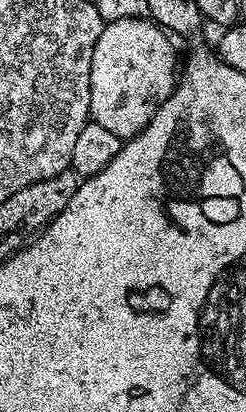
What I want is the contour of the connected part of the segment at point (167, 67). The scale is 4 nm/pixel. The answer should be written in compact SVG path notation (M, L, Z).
M149 17L125 18L103 25L90 65L90 116L93 122L108 128L112 136L135 138L174 91L180 62L174 59L169 37Z

